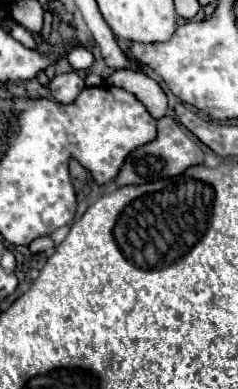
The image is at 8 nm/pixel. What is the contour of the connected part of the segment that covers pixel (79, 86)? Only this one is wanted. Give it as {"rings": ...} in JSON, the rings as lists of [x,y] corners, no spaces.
{"rings":[[[74,71],[64,73],[64,75],[56,75],[50,81],[50,91],[58,103],[72,103],[84,87],[86,87],[84,79]]]}

